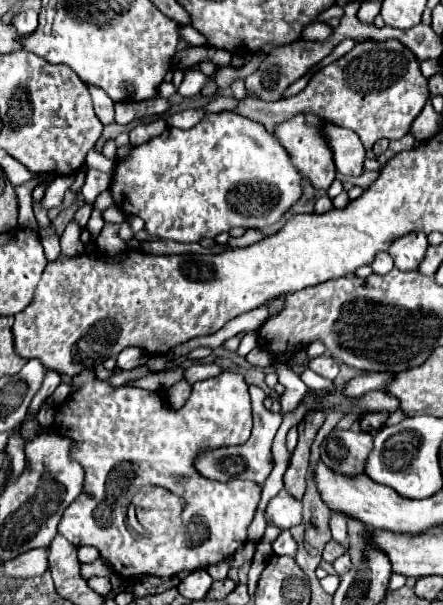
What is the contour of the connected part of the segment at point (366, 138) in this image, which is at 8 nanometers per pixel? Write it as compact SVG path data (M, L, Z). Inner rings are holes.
M365 40L339 60L317 70L297 96L275 102L264 102L252 96L232 101L233 97L217 96L205 106L205 110L239 112L261 122L269 132L273 132L279 122L309 112L319 116L323 122L353 130L361 138L365 150L371 150L381 138L393 140L409 132L411 122L427 102L427 78L419 72L419 60L415 54L401 46L399 40Z

